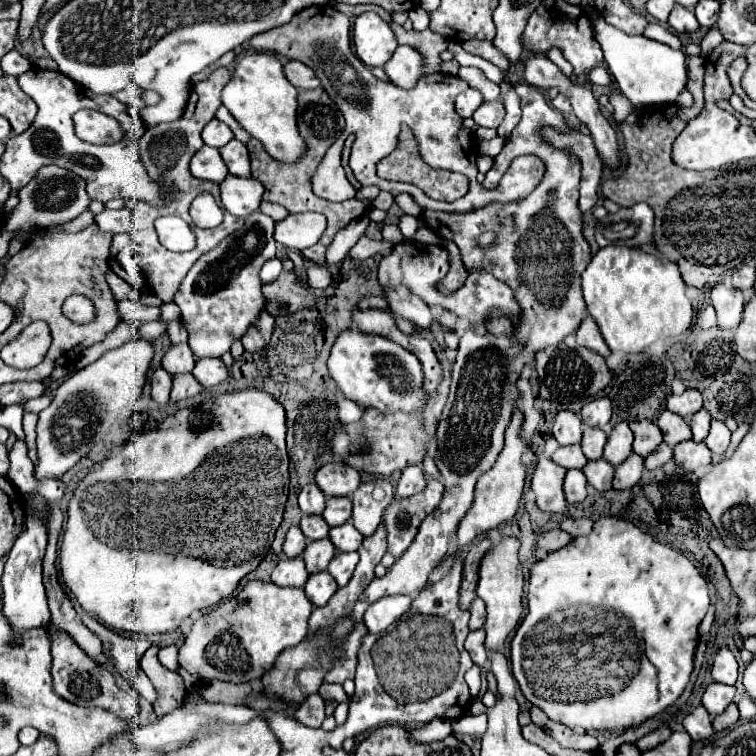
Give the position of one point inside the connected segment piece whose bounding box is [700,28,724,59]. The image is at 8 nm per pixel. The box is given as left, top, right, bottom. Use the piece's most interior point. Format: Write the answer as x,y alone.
713,37

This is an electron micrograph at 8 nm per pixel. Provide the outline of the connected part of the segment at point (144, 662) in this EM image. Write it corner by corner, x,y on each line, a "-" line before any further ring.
152,644
146,650
144,658
140,660
140,666
158,690
158,700
154,702
154,712
156,712
158,718
162,718
182,704
182,698
184,698
186,690
184,690
184,680
176,672
164,668
158,662
158,658
156,658
158,650
160,650
160,646

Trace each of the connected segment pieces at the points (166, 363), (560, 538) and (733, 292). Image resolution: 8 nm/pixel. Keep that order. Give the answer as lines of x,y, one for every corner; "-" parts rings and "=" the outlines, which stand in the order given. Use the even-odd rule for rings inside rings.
178,344
178,346
172,346
164,360
162,360
162,368
168,372
168,374
186,374
186,372
192,372
194,368
194,354
190,350
188,344
=
554,528
554,530
542,532
542,534
538,536
538,548
540,548
540,550
546,550
546,552
554,552
554,550
566,546
570,540
572,540
572,538
570,538
564,530
=
716,284
712,288
712,306
718,314
718,326
722,330
734,330
742,320
744,296
730,284

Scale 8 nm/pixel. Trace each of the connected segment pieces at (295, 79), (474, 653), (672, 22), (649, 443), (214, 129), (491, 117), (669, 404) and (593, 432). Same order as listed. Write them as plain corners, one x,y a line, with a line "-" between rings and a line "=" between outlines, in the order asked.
298,60
286,62
284,74
286,74
286,78
290,80
290,84
296,86
298,90
310,90
310,88
318,88
318,86
320,86
318,76
316,76
306,64
302,64
302,62
298,62
=
482,628
476,630
476,632
470,632
468,638
466,638
466,642
464,642
464,646
470,652
474,664
478,664
478,666
484,666
486,664
488,652
484,648
484,630
=
676,4
674,12
670,12
668,26
676,32
696,32
700,24
698,24
698,20
690,8
682,8
=
636,420
630,422
630,428
634,432
634,452
642,458
654,452
662,444
662,432
660,428
650,420
=
212,118
212,120
204,126
204,130
202,130
202,140
204,140
206,146
222,148
222,146
226,146
232,138
234,138
232,130
230,130
224,122
220,122
218,118
=
496,100
494,104
482,104
476,112
474,112
474,122
478,126
484,126
484,128
498,128
502,118
504,118
504,104
500,100
=
686,390
682,394
674,394
666,400
666,408
670,412
678,412
684,418
690,418
692,414
696,414
702,408
702,396
698,390
=
584,428
584,436
582,436
582,452
588,460
598,460
602,458
602,450
606,444
608,436
604,430
600,428

